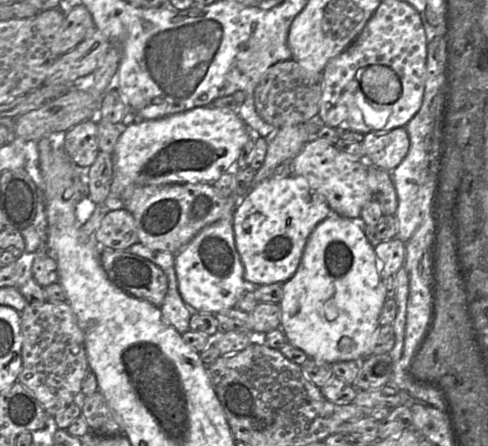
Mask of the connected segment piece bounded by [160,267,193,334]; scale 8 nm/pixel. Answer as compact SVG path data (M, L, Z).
M160 267L167 276L168 290L165 299L160 307L164 320L173 326L180 334L184 334L190 330L190 319L193 311L183 301L179 290L175 270L170 273L164 268Z

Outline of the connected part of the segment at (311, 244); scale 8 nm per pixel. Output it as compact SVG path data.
M328 216L309 236L294 276L283 284L281 329L287 342L301 349L310 359L329 364L342 361L361 361L371 356L375 333L380 328L379 317L386 301L385 285L374 247L364 232L351 220Z

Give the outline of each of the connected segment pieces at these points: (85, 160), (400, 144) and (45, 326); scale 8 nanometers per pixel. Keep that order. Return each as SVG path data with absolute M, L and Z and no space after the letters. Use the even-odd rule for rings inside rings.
M96 119L83 121L68 130L63 135L63 145L76 165L91 167L99 153Z
M405 127L368 132L361 143L364 161L387 172L393 171L403 161L410 146Z
M68 302L28 304L20 313L22 369L17 382L34 394L49 416L72 404L89 370L84 334Z

